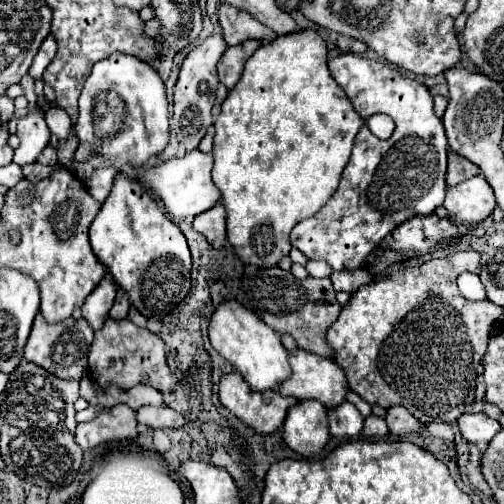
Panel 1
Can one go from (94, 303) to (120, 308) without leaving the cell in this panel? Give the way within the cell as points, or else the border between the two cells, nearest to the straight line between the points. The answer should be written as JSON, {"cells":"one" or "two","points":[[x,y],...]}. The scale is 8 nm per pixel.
{"cells":"two","points":[[108,317],[109,310],[111,310],[111,308],[113,307],[113,302],[115,301],[118,287]]}

